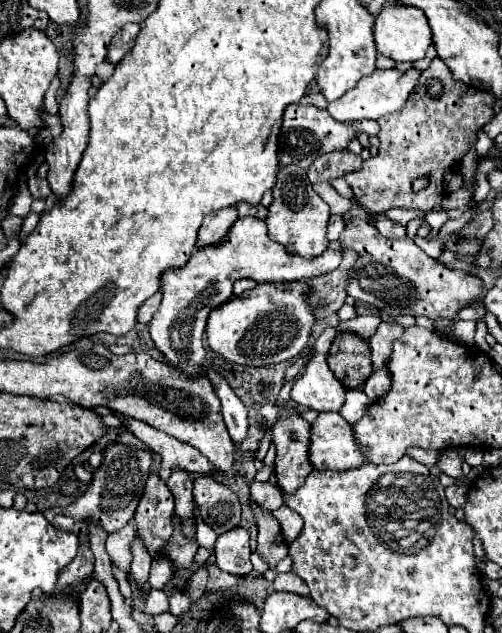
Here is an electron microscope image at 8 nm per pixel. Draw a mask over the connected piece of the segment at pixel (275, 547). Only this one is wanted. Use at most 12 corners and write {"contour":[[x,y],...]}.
{"contour":[[250,500],[258,548],[270,568],[288,556],[288,542],[272,512]]}

